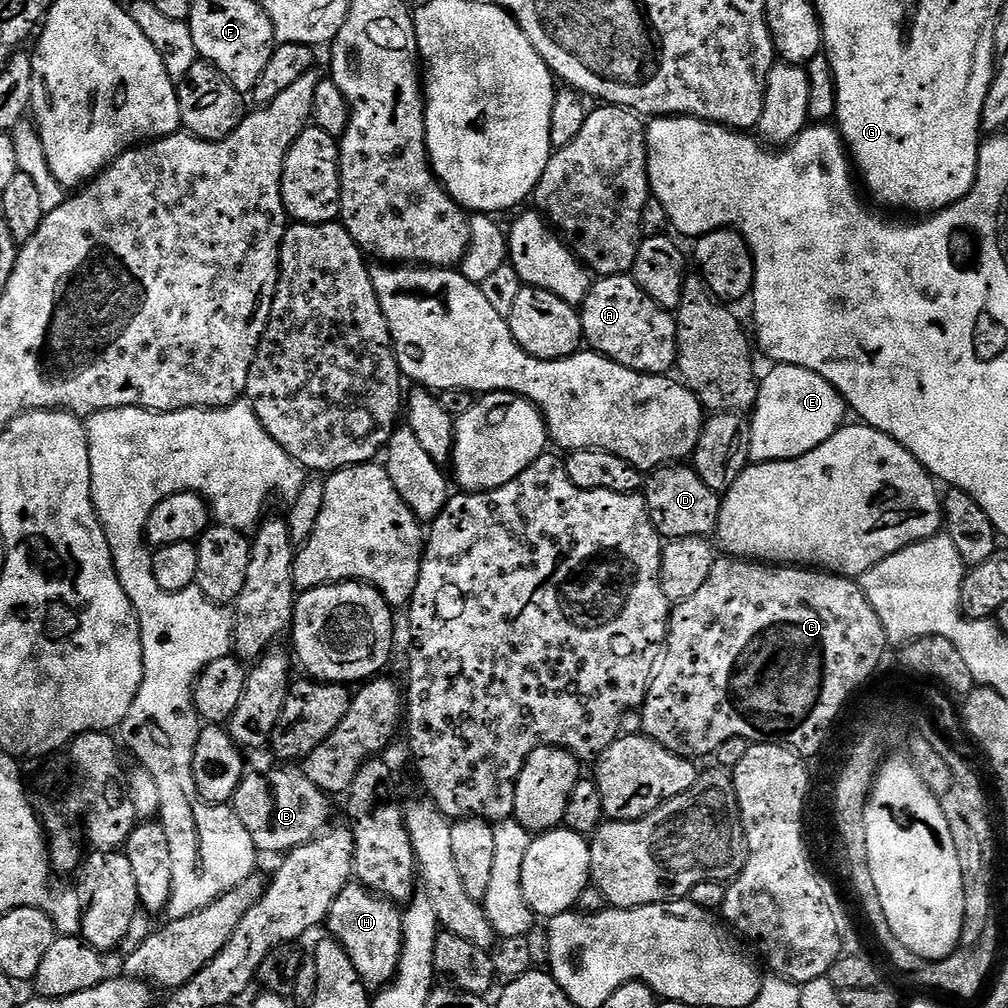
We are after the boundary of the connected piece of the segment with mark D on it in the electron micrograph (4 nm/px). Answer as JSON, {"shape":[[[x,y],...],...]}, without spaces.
{"shape":[[[687,463],[670,464],[667,468],[657,468],[656,471],[647,473],[642,495],[652,525],[665,541],[695,536],[708,538],[719,529],[721,493],[710,490],[710,486],[702,482],[695,467]]]}

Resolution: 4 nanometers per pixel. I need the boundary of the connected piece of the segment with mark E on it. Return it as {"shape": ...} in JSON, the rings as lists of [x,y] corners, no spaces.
{"shape":[[[776,364],[768,373],[763,373],[759,381],[760,389],[756,406],[750,413],[750,446],[748,447],[748,459],[753,464],[769,464],[775,460],[793,460],[826,442],[839,428],[846,423],[846,405],[844,398],[826,378],[806,370],[802,366],[793,364]]]}

